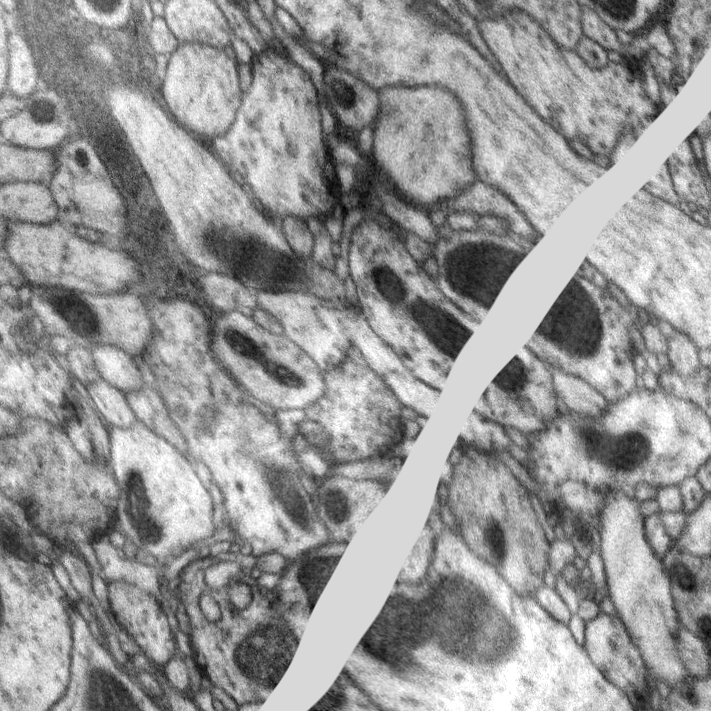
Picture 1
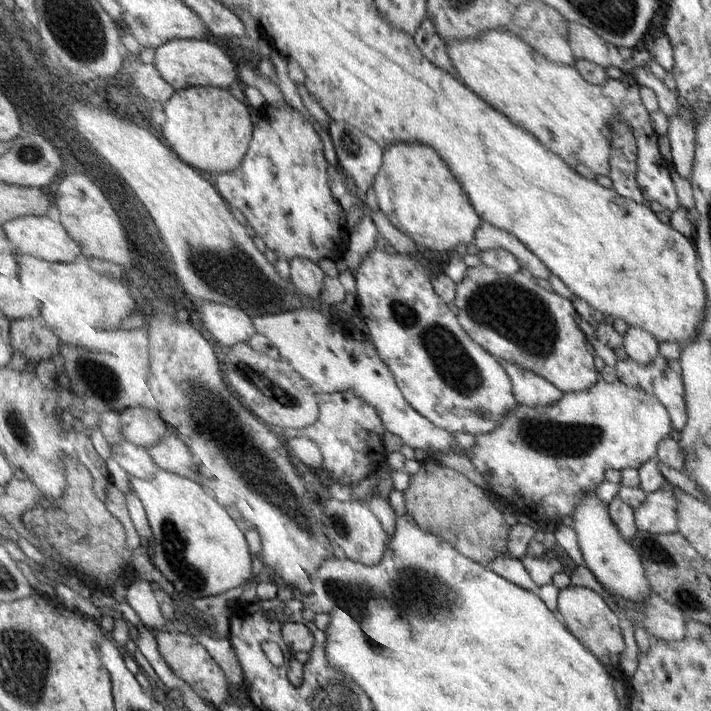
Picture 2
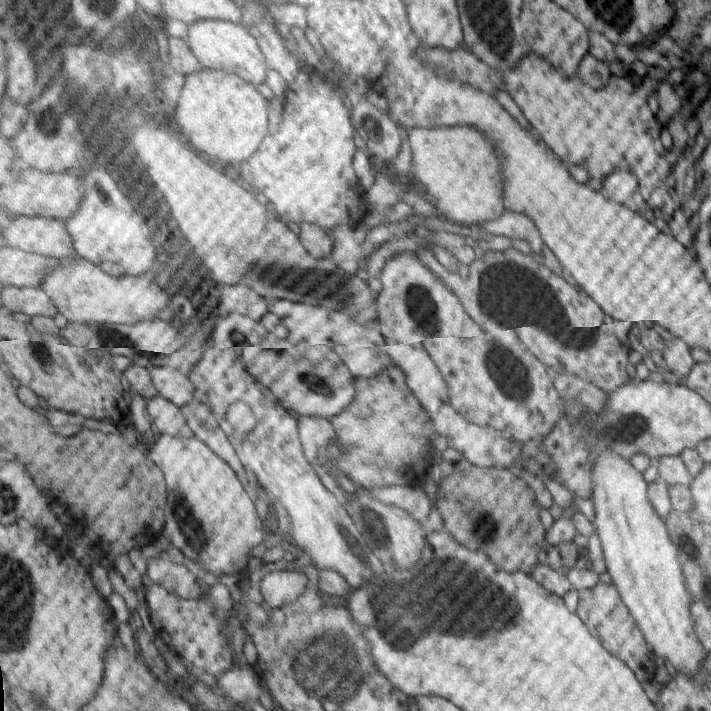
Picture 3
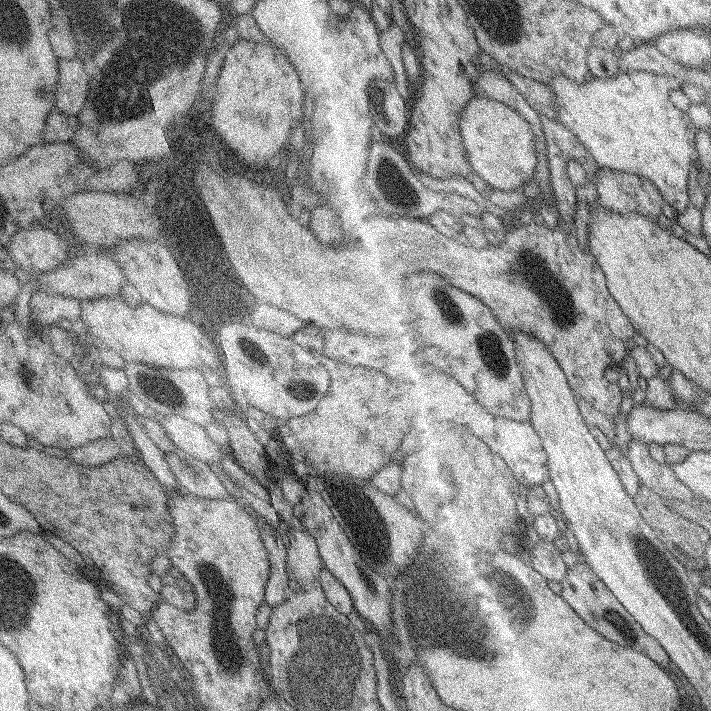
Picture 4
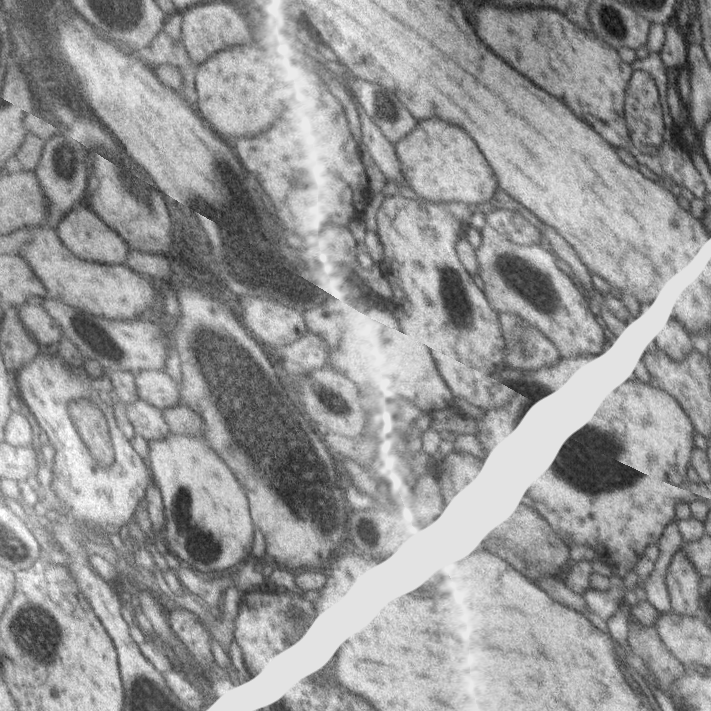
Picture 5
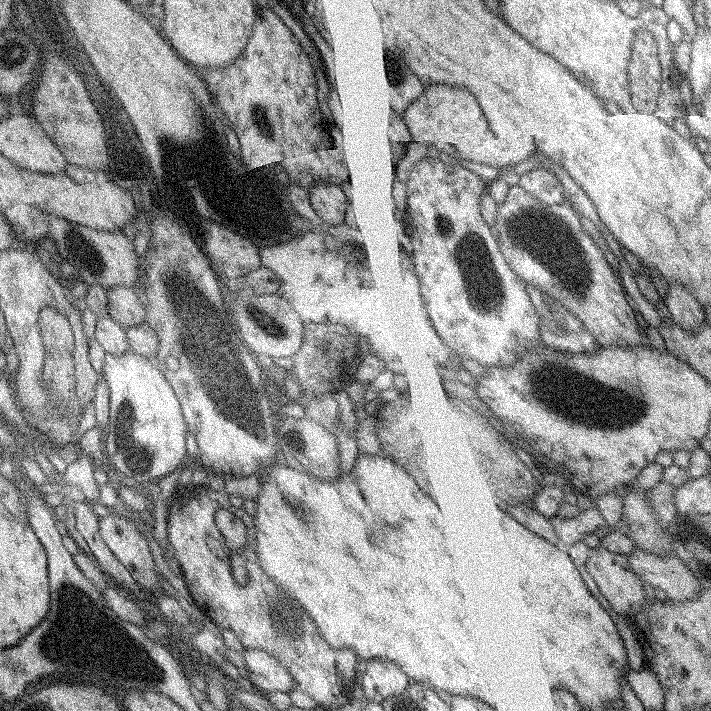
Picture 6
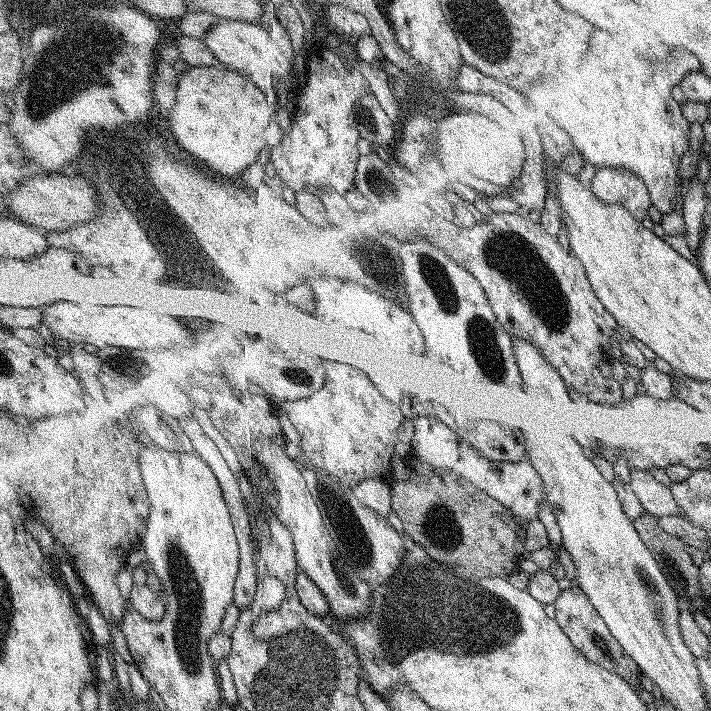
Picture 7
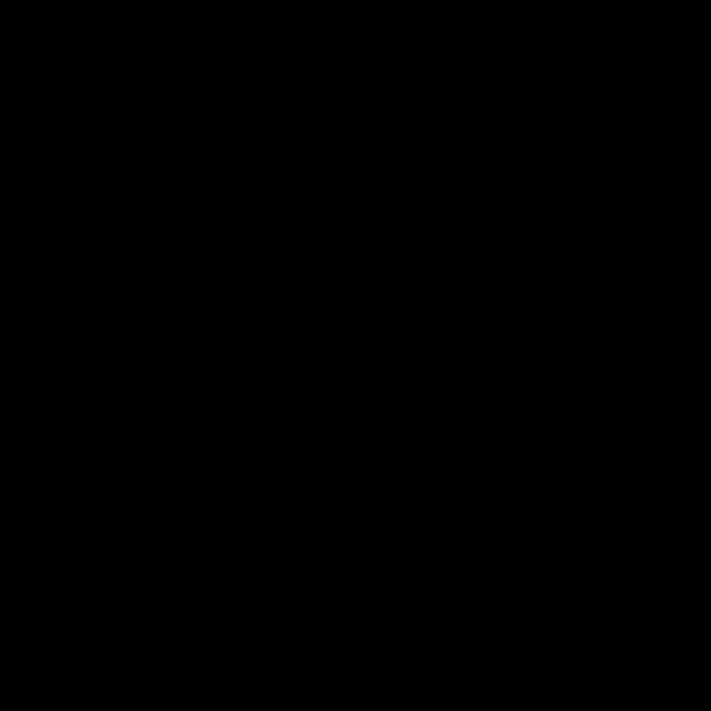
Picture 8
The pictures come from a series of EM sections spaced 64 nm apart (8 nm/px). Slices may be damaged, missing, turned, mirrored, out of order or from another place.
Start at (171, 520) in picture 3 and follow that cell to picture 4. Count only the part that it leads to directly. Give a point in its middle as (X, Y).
(222, 554)

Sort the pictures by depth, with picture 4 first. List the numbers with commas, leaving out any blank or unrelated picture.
4, 7, 3, 1, 2, 6, 5

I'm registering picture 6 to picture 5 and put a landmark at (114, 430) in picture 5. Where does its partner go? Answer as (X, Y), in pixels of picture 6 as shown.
(73, 335)

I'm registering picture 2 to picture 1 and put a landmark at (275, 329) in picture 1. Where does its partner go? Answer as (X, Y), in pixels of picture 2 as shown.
(277, 353)

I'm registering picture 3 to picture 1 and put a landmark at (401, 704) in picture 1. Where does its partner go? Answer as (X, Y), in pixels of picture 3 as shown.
(391, 675)

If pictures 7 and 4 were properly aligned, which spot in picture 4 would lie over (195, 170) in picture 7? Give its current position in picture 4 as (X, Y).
(227, 154)

